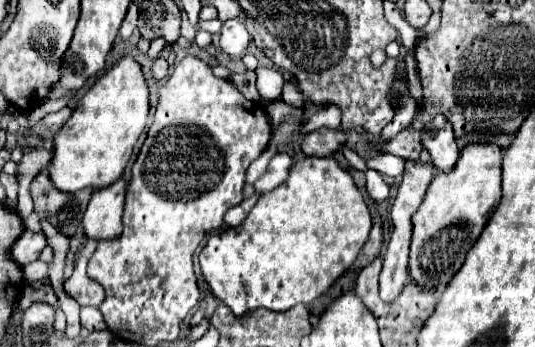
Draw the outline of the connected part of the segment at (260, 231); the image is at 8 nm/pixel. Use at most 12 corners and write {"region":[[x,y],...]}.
{"region":[[303,158],[199,254],[235,316],[311,304],[371,214],[335,158]]}

